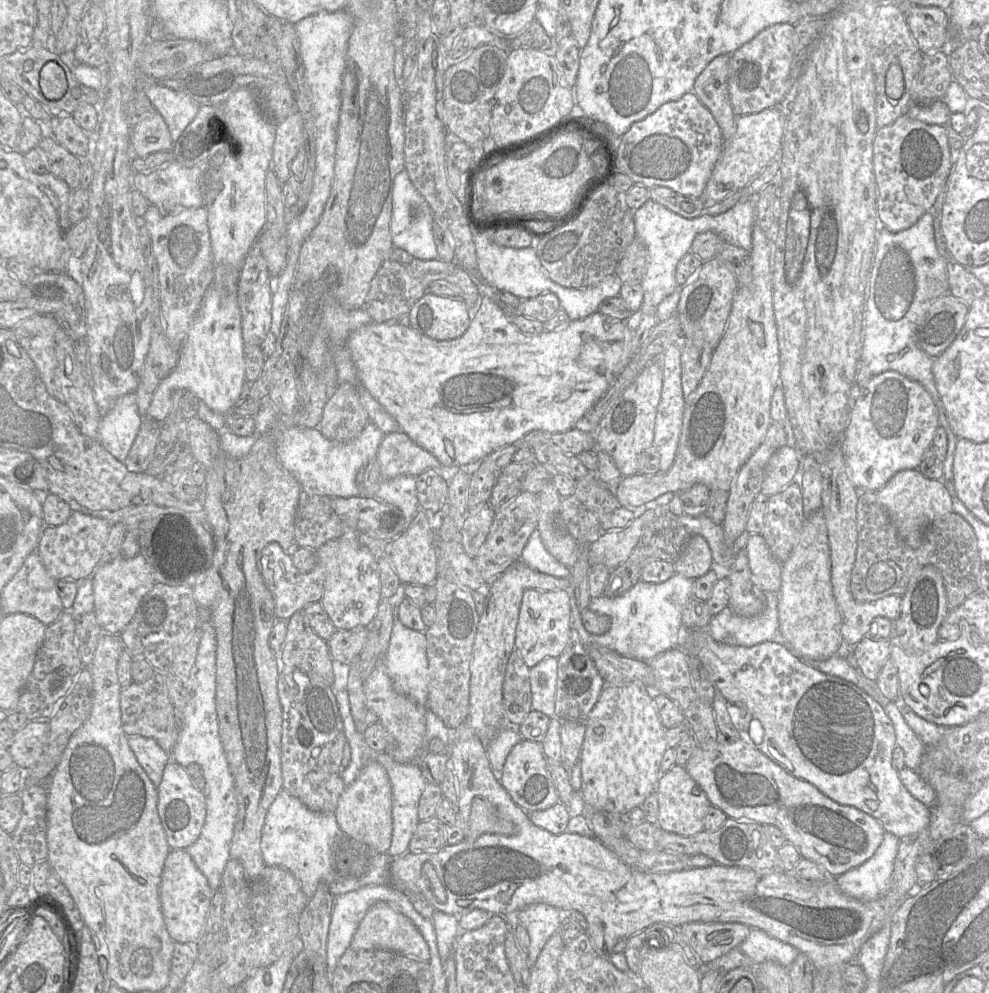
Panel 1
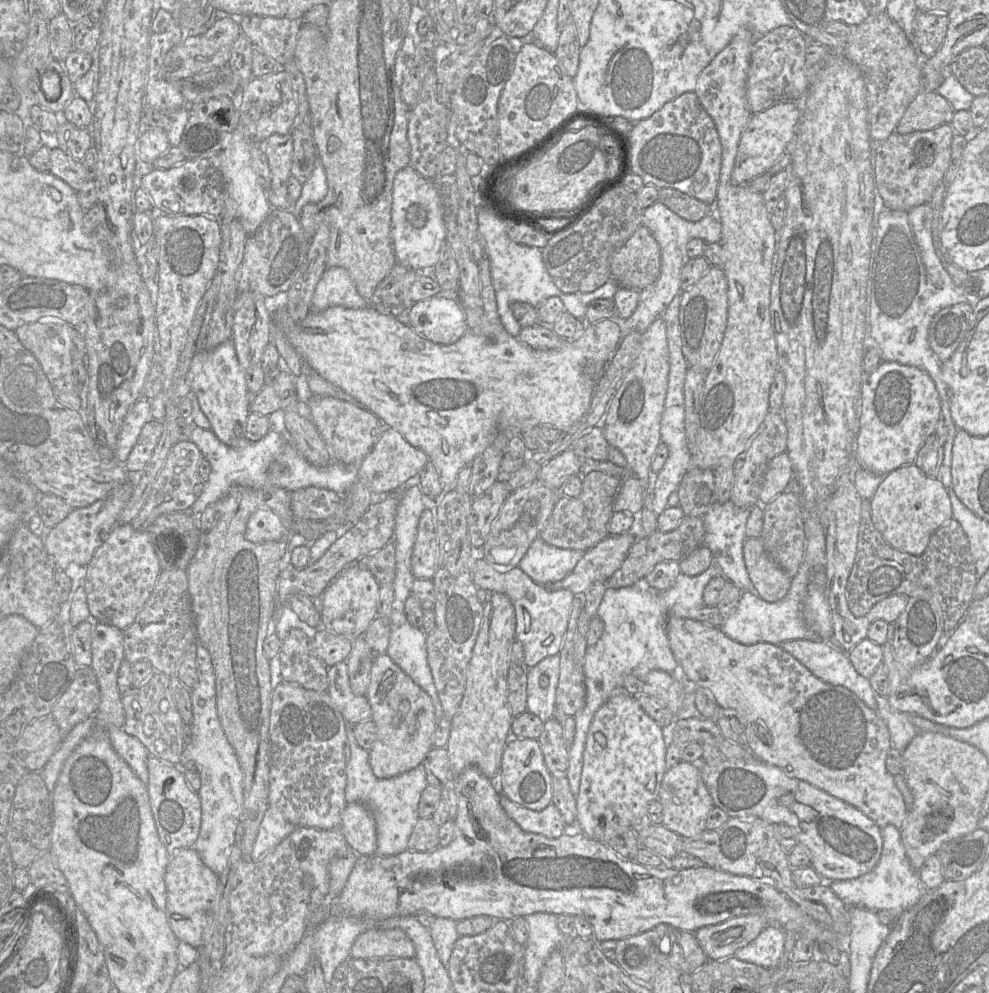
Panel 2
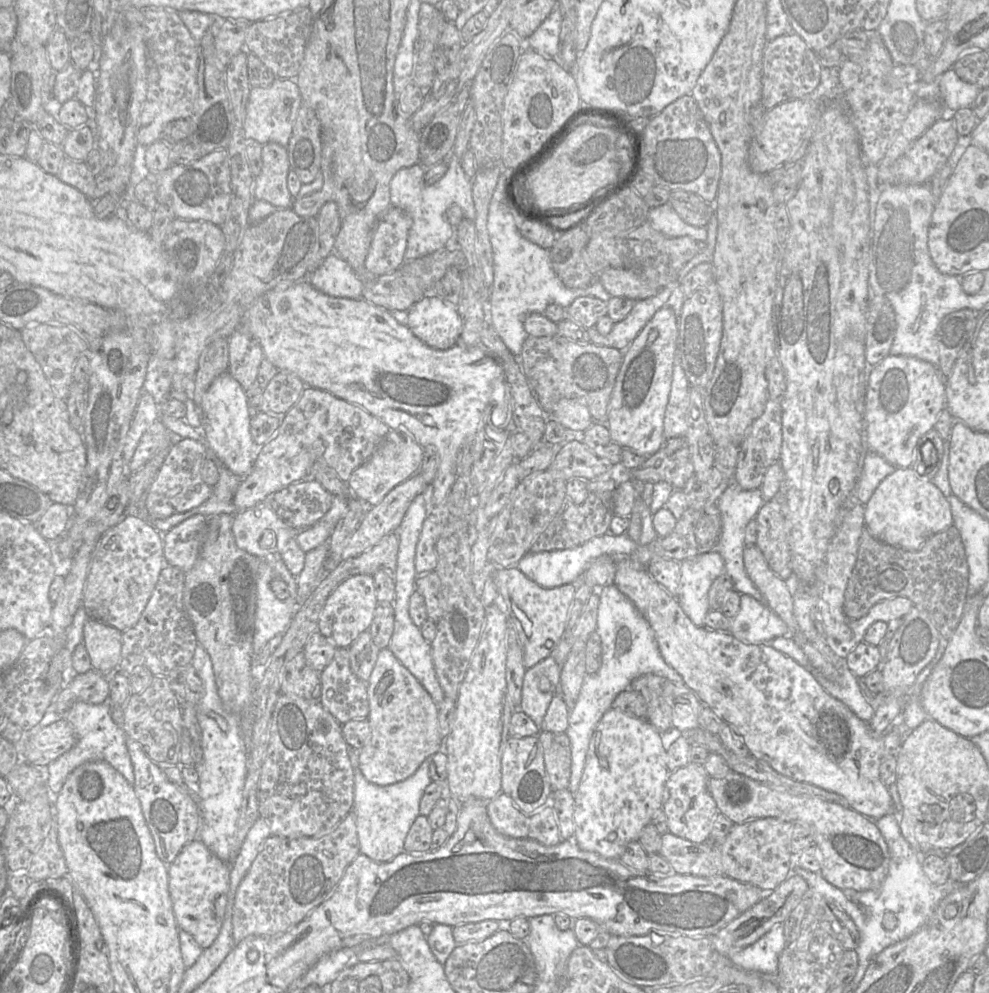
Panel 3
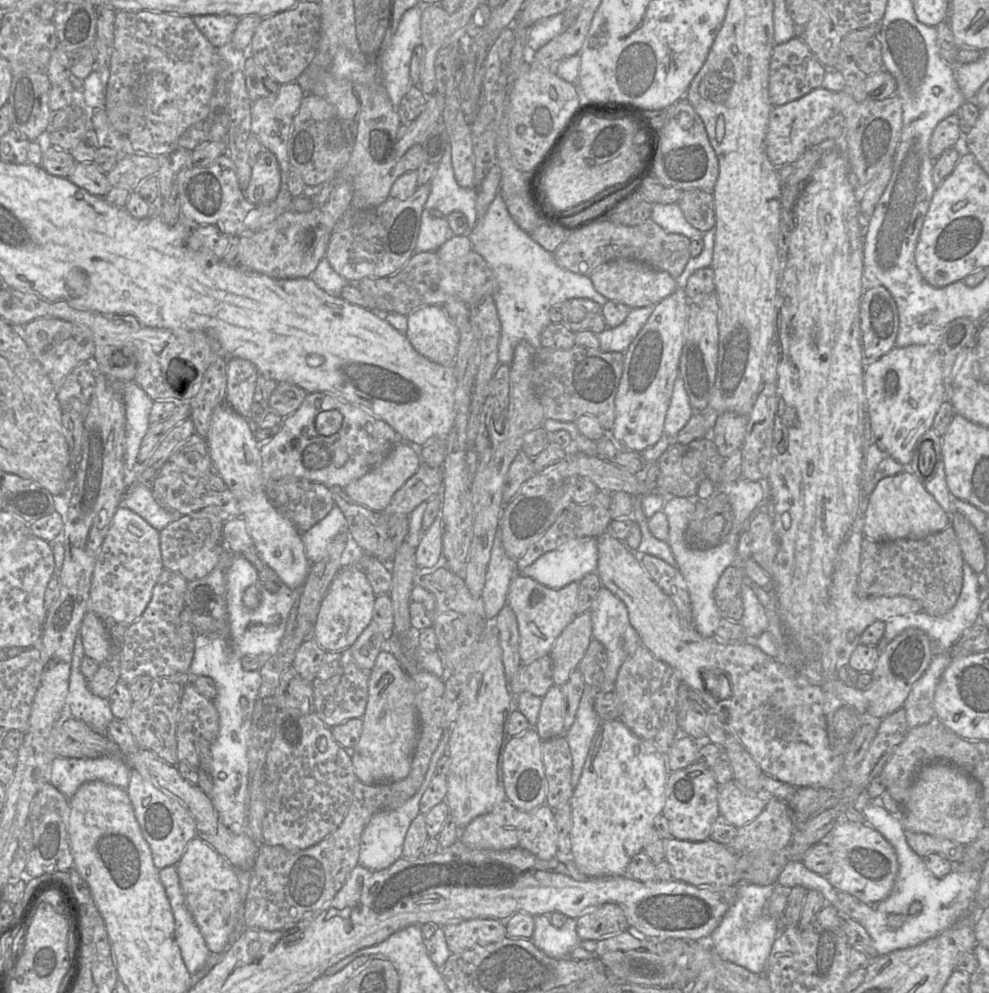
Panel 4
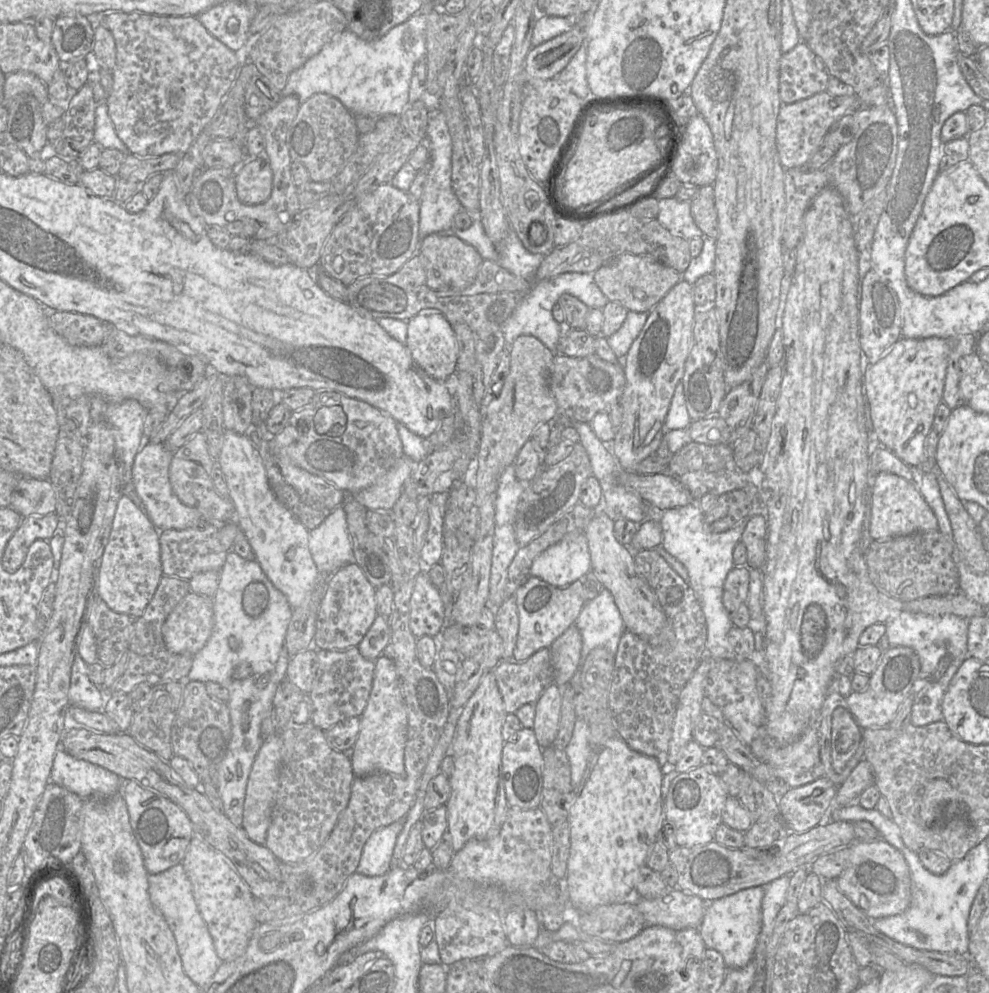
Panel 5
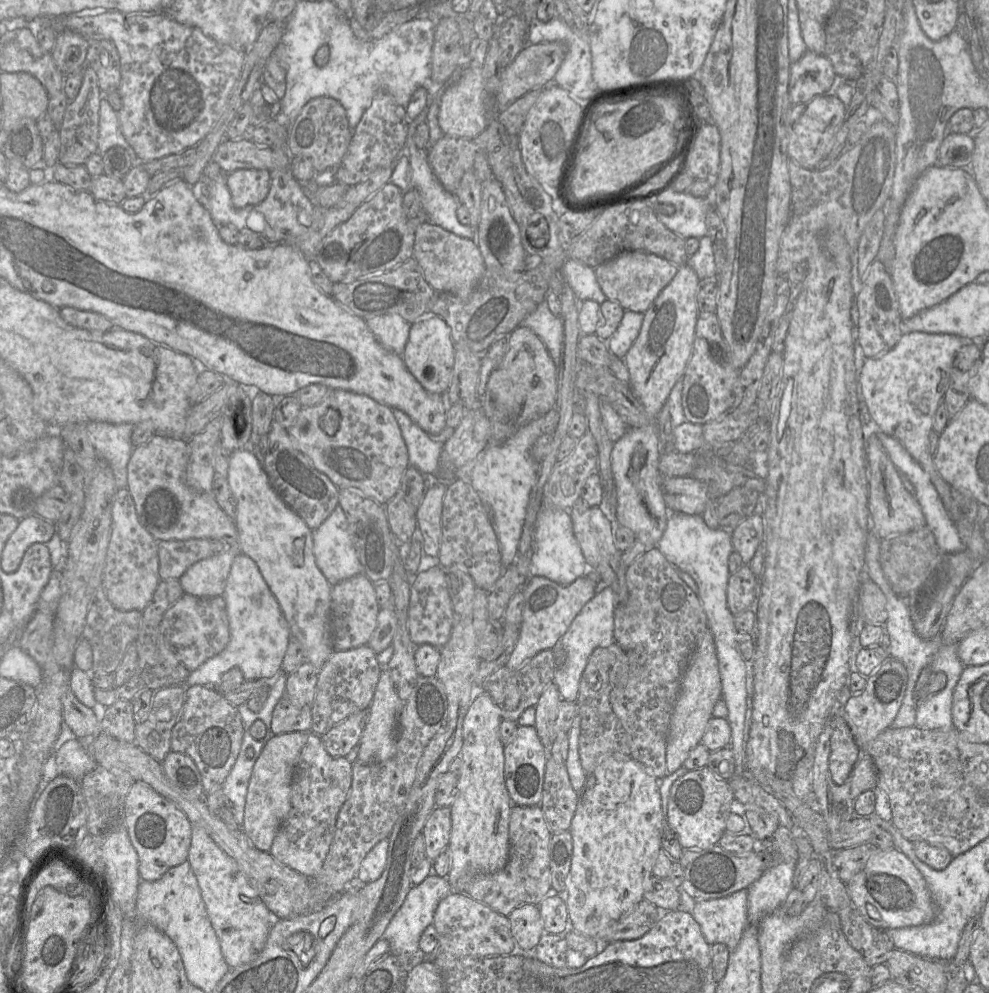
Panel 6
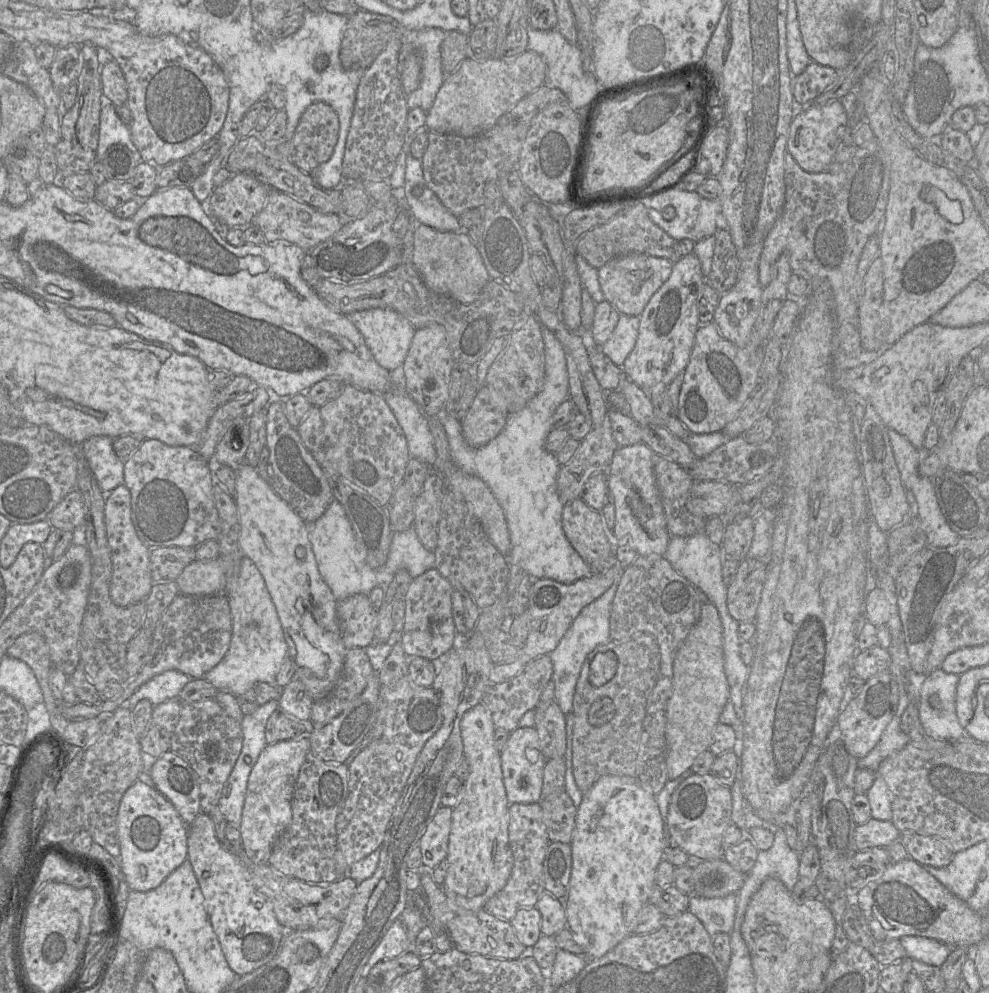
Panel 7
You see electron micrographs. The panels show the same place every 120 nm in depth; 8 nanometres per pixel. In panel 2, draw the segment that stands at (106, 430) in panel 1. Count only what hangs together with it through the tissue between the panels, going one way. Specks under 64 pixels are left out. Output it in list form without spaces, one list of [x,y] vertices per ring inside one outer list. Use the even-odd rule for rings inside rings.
[[[139,398],[126,415],[117,440],[116,460],[125,463],[135,446],[143,426],[152,419],[151,400]]]

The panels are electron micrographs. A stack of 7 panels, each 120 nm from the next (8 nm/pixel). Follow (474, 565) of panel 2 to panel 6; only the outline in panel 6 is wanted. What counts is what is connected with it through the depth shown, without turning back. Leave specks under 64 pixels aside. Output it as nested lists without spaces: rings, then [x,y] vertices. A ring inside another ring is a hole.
[[[585,576],[569,586],[559,585],[544,577],[532,577],[523,592],[524,609],[520,636],[506,663],[506,667],[510,669],[520,667],[542,651],[553,650],[582,608],[597,594],[597,585]]]

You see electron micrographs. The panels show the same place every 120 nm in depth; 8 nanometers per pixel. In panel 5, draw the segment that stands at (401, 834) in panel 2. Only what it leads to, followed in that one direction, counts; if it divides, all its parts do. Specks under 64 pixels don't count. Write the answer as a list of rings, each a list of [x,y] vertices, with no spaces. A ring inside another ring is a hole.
[[[400,819],[374,831],[364,844],[356,872],[365,876],[382,876],[390,869],[395,843],[404,824]]]

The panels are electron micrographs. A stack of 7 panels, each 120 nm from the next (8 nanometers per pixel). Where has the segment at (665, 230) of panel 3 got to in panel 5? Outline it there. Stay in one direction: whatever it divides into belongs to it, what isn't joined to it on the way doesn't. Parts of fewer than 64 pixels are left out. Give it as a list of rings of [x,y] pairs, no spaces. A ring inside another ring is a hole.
[[[676,197],[663,198],[658,201],[658,208],[655,219],[672,235],[688,241],[705,235],[693,220],[690,201]]]

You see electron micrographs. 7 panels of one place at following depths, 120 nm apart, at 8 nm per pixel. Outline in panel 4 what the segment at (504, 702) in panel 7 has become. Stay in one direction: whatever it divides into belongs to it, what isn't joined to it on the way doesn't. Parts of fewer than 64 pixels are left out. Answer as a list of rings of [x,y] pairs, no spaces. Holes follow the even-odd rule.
[[[545,656],[530,664],[522,664],[515,677],[508,684],[513,697],[528,692],[539,698],[545,697],[553,685],[550,656]]]

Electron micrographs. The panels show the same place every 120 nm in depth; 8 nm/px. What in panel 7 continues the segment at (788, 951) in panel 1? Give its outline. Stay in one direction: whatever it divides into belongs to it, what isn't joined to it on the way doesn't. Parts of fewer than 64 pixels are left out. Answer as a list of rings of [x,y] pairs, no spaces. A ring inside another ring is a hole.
[[[737,893],[713,898],[691,895],[689,902],[688,910],[702,922],[705,929],[712,937],[720,932],[731,933],[737,912]]]

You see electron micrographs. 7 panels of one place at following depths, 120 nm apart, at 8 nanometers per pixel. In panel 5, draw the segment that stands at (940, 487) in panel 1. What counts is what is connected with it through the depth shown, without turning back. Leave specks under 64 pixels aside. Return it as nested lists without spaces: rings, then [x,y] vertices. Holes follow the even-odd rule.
[[[892,473],[876,475],[871,501],[869,533],[873,540],[938,530],[937,518],[913,483]]]

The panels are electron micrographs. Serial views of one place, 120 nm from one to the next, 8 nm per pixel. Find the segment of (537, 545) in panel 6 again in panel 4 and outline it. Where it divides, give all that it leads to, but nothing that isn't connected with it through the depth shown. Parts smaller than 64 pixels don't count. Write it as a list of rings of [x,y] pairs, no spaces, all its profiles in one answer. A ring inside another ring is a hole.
[[[582,537],[542,555],[521,574],[550,589],[562,589],[596,572],[597,566],[597,539]]]

